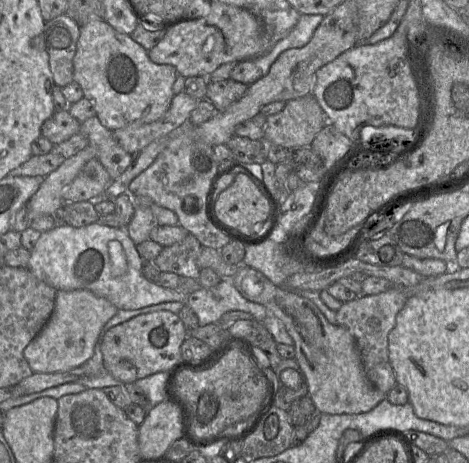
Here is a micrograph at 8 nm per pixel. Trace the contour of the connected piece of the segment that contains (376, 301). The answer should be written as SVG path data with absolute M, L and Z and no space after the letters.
M393 286L379 294L358 296L352 301L343 303L336 311L337 324L346 328L356 340L368 380L385 394L397 384L389 361L388 336L395 326L397 314L406 301L403 289Z

